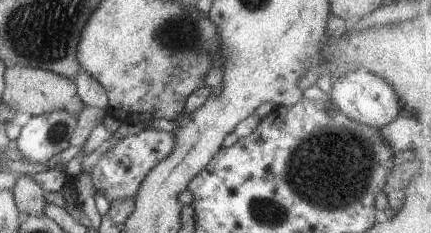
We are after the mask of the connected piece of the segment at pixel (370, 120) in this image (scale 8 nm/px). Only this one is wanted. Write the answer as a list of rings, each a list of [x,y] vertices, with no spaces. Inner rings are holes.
[[[356,70],[346,74],[343,78],[333,81],[328,93],[330,101],[351,120],[379,130],[392,123],[398,116],[406,113],[395,89],[384,78],[367,72]]]

